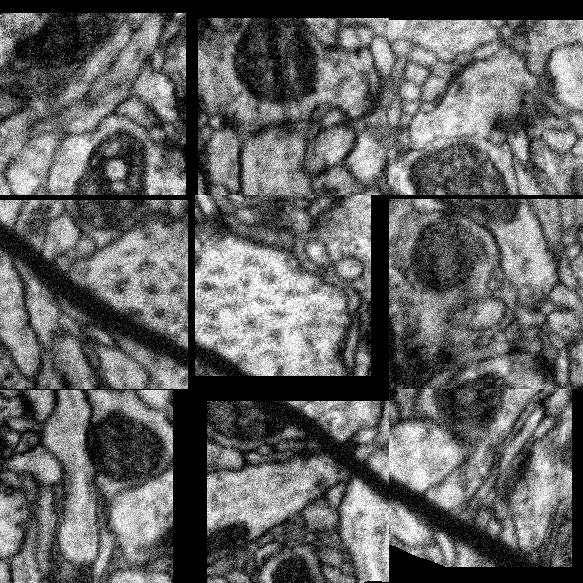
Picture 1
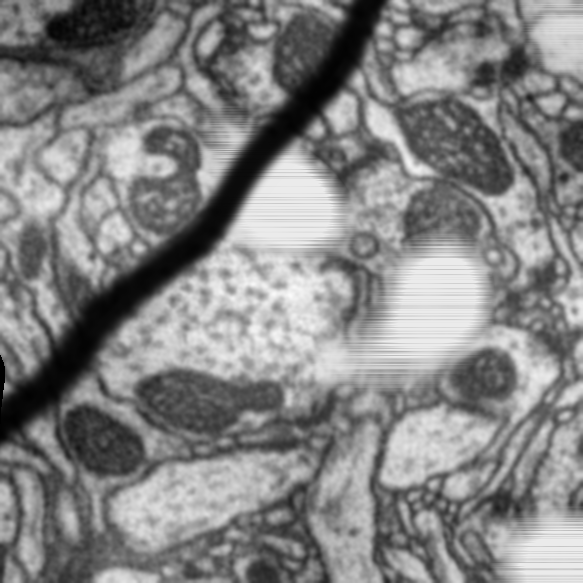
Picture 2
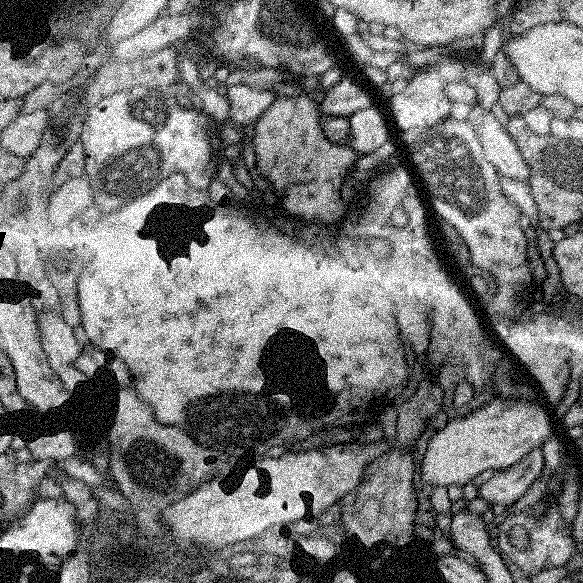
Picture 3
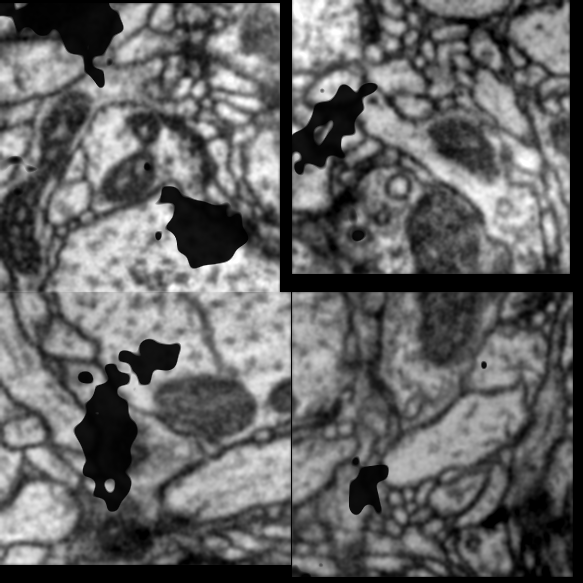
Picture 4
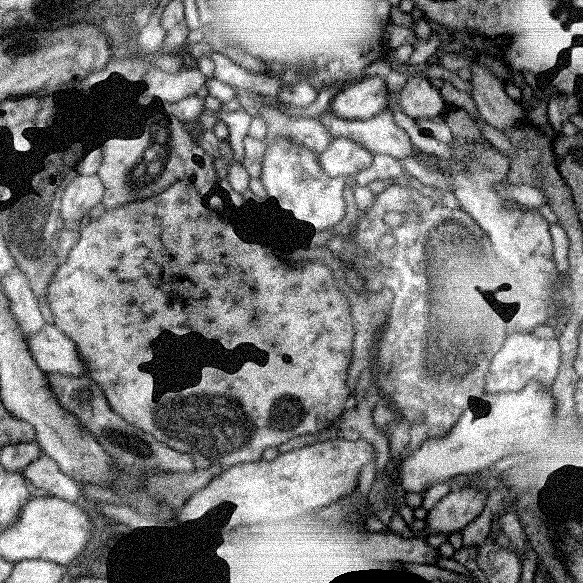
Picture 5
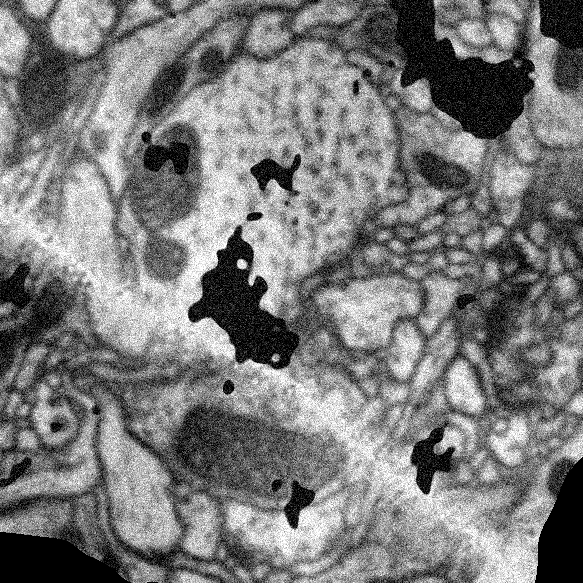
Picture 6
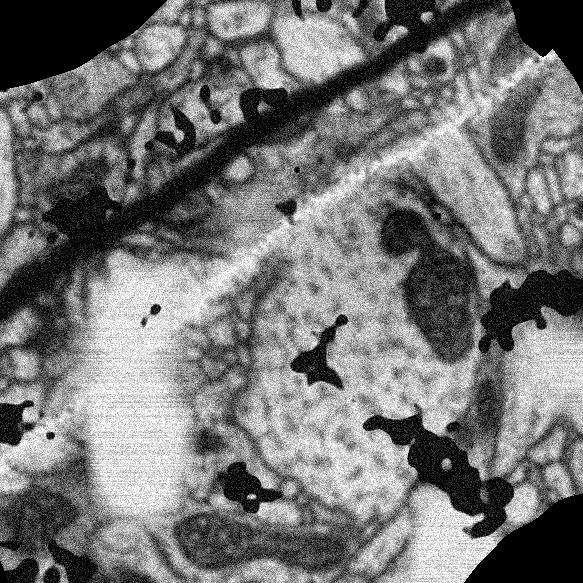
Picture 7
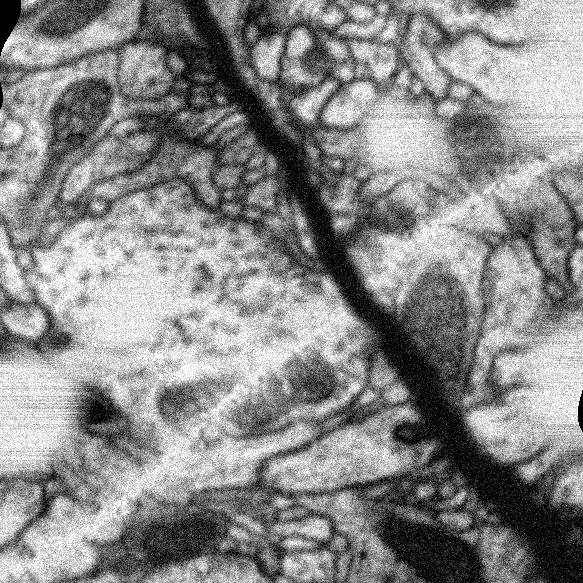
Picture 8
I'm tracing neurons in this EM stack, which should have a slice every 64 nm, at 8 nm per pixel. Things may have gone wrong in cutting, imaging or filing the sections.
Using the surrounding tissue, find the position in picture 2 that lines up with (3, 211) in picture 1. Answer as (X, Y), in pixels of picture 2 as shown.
(52, 208)

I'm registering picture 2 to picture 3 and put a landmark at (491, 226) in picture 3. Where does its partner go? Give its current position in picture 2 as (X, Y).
(509, 203)

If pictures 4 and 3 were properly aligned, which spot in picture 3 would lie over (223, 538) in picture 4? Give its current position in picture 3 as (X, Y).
(244, 554)

